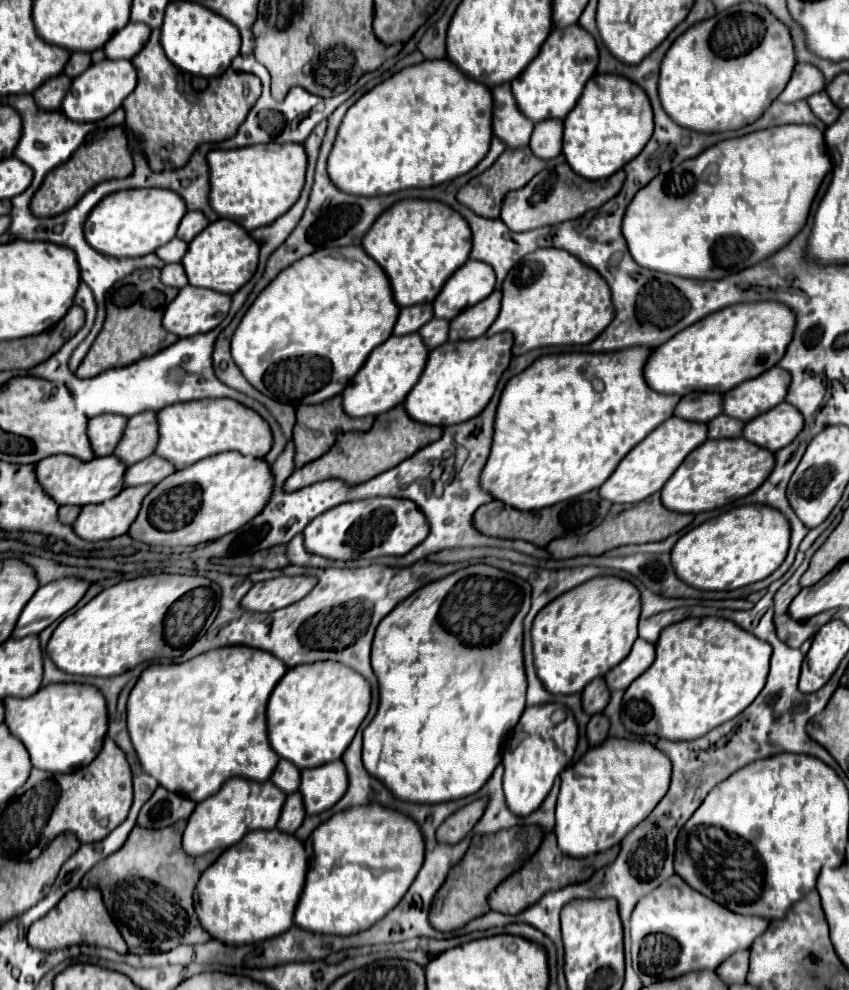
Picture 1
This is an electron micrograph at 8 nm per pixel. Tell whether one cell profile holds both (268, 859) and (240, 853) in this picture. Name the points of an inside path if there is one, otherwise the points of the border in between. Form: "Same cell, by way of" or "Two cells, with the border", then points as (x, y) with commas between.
Same cell, by way of (264, 874)

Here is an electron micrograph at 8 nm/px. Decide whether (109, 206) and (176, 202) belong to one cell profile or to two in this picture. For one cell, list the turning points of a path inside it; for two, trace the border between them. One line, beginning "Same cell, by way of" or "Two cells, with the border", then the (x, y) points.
Same cell, by way of (132, 205)

